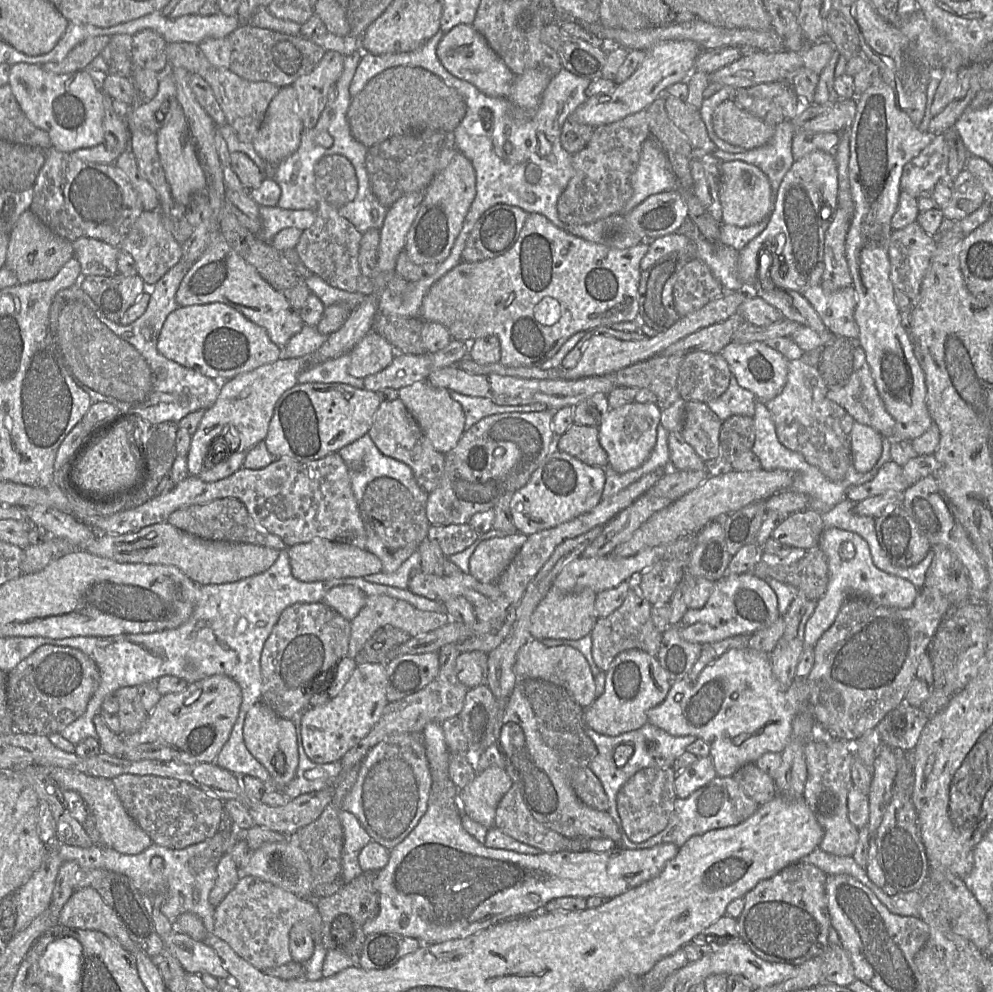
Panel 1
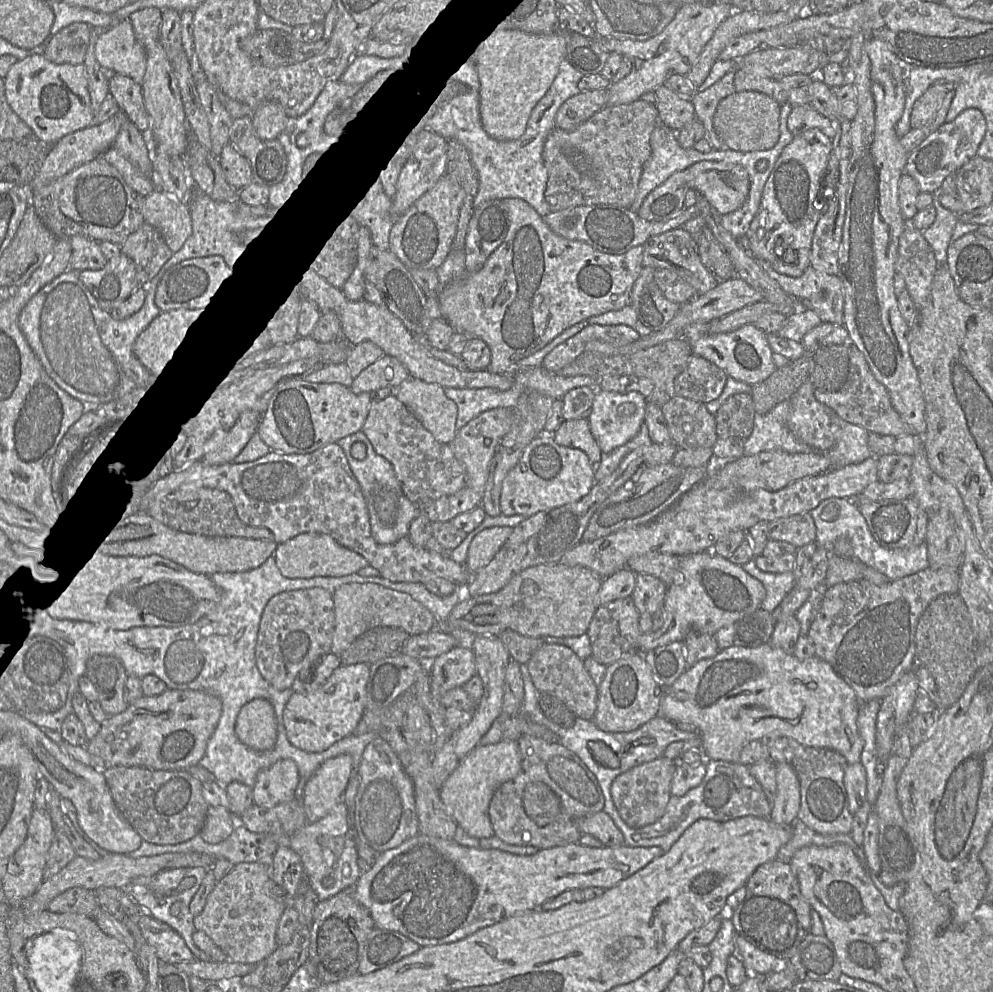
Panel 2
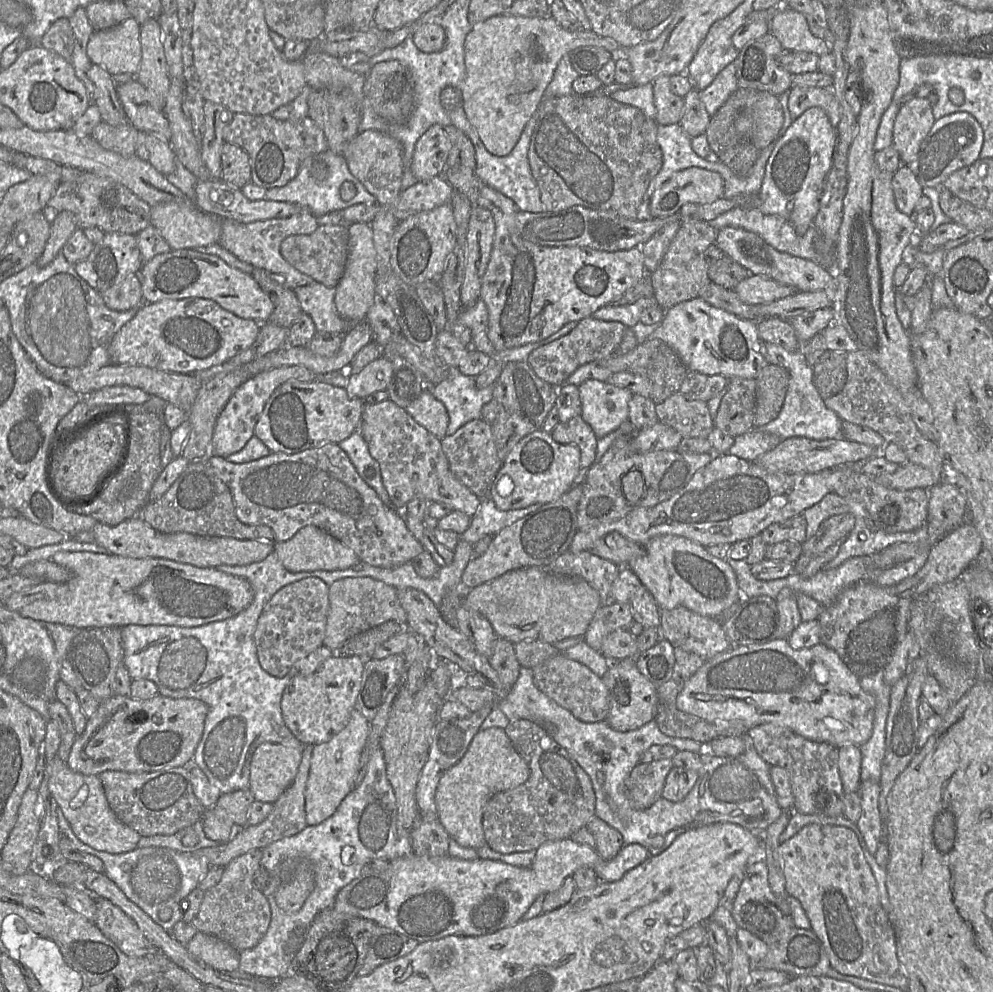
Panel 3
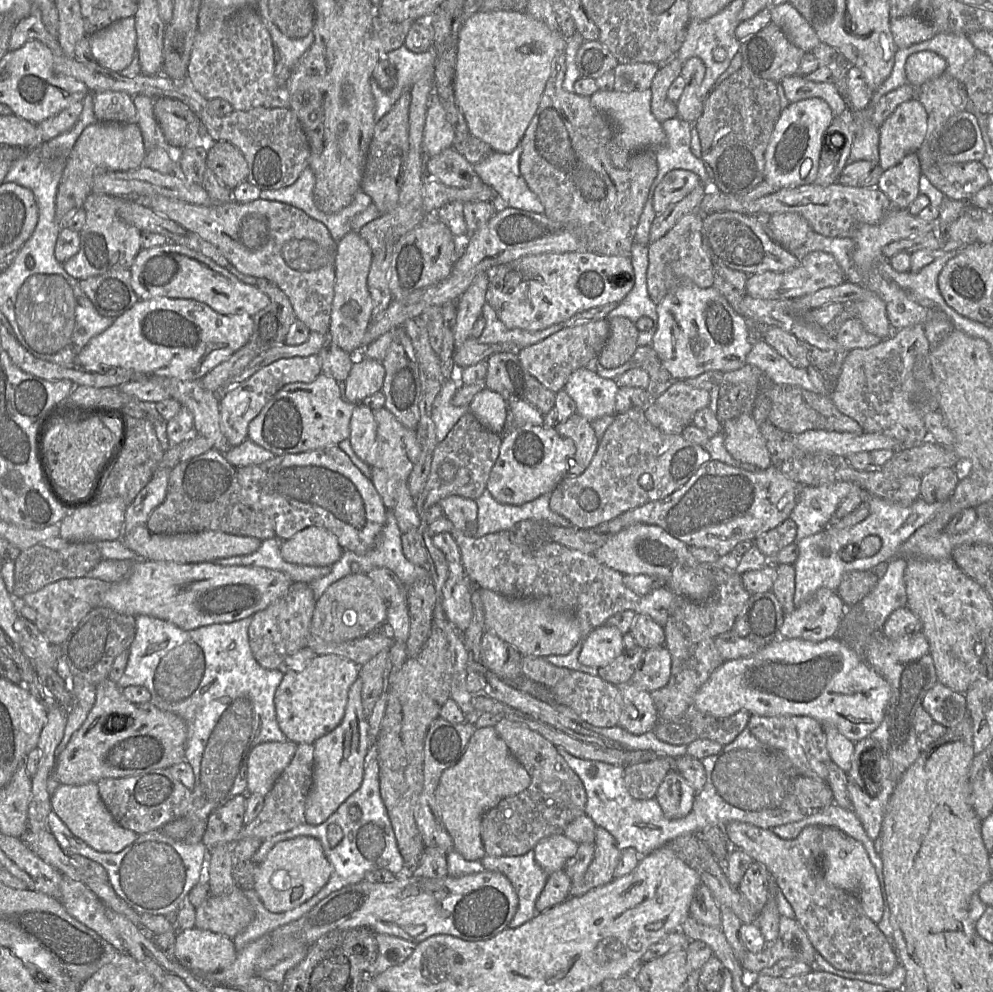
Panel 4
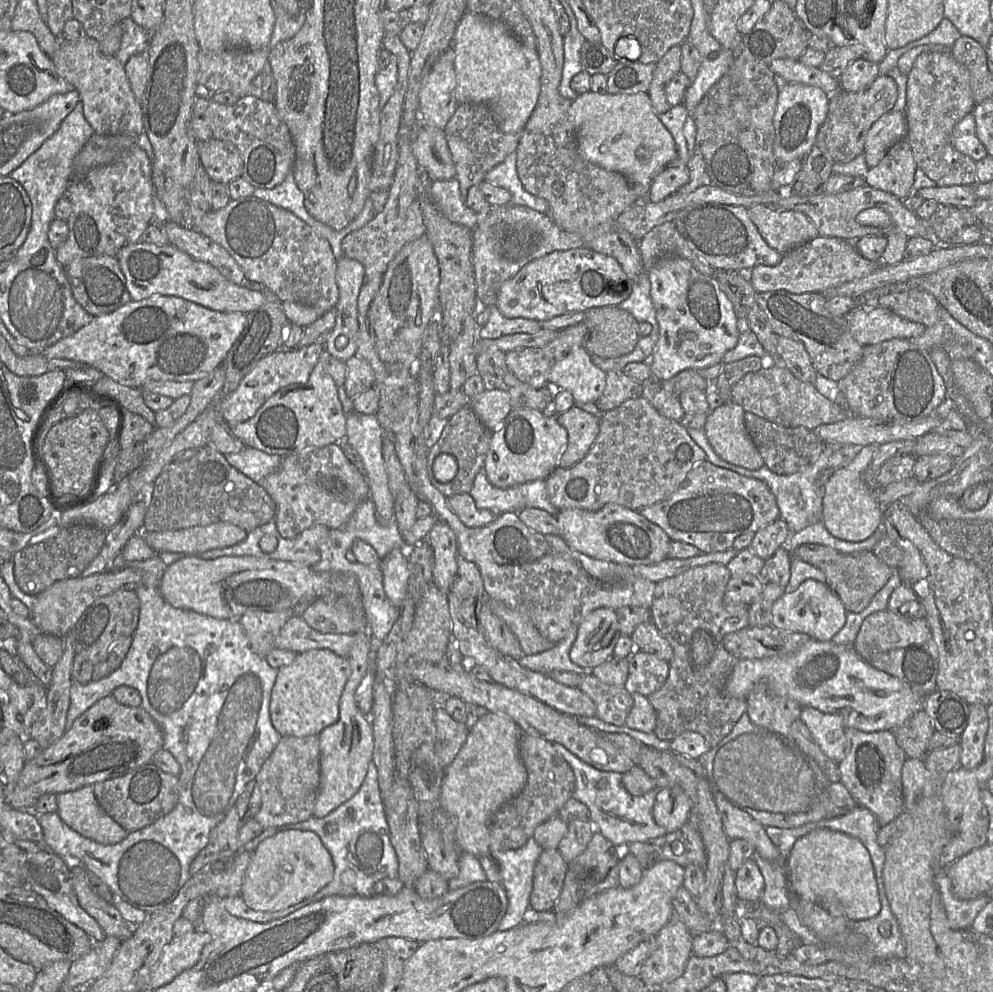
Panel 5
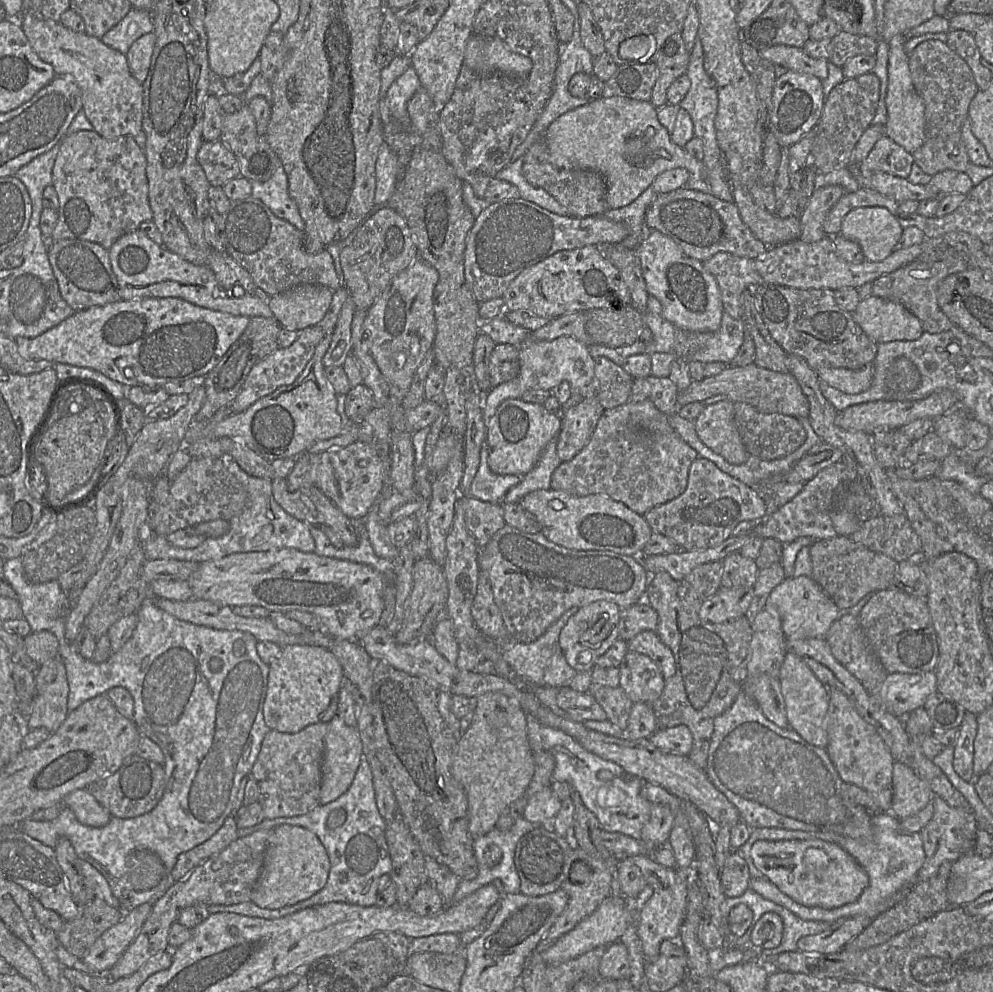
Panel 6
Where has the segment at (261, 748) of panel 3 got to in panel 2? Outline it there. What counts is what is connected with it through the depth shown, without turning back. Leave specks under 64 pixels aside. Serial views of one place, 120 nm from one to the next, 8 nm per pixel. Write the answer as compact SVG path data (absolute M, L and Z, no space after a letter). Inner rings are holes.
M282 759L257 774L252 787L254 804L271 808L295 798L299 782L297 764L292 759Z

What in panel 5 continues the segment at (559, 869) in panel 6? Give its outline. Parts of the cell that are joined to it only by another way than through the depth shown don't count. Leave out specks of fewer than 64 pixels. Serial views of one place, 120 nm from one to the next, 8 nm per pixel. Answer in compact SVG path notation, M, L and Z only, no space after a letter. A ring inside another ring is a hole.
M558 849L543 850L534 867L530 912L546 912L554 908L563 888L568 864Z

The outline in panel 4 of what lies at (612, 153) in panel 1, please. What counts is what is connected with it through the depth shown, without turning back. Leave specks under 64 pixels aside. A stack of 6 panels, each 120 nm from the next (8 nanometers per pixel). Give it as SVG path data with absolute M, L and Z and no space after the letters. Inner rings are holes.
M560 52L555 56L537 110L520 141L522 152L519 170L529 189L544 206L544 215L550 220L563 223L587 252L630 257L638 220L658 173L656 155L653 150L645 150L632 154L622 168L613 165L609 155L612 123L591 104L590 97L563 88L565 55L565 52Z

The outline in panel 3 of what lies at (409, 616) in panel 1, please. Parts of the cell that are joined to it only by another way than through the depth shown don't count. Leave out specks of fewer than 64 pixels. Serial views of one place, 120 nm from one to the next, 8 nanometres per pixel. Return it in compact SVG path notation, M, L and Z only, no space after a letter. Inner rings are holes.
M346 577L329 586L329 612L323 645L336 651L345 641L387 621L407 625L407 615L401 606L397 589L371 577Z

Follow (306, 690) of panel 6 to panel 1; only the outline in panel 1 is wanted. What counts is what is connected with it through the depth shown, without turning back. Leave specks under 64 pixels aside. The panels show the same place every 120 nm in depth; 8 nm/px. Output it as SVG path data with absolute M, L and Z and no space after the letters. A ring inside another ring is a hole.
M385 663L359 664L335 698L302 712L299 735L306 755L317 764L341 761L371 731L388 703Z

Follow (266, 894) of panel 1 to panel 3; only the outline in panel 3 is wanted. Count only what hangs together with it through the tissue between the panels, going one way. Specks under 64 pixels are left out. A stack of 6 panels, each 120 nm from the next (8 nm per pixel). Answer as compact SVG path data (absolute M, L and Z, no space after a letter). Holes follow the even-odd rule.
M253 849L225 866L220 881L205 891L199 911L190 922L198 931L227 942L239 952L255 947L271 920L268 899L253 885L253 876L261 867L261 858L262 850Z

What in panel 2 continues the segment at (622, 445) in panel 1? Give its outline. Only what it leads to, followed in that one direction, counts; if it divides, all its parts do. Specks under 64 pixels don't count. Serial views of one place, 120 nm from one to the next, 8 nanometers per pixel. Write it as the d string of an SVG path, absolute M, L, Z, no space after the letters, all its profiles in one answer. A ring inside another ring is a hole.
M596 389L587 418L590 431L602 453L609 453L630 441L644 424L647 399L638 392L619 393Z

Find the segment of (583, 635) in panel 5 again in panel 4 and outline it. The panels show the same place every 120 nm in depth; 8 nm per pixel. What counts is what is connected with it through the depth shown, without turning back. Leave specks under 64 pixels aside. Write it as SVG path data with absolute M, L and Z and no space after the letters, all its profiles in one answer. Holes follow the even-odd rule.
M603 624L595 628L584 640L579 662L595 668L611 663L625 651L623 636L615 626Z

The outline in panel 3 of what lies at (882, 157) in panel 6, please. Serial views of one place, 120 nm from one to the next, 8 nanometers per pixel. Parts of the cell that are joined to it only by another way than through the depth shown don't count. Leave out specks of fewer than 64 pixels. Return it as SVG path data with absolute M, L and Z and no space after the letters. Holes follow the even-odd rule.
M902 165L893 173L892 188L898 210L915 215L914 208L923 195L923 187L907 165Z

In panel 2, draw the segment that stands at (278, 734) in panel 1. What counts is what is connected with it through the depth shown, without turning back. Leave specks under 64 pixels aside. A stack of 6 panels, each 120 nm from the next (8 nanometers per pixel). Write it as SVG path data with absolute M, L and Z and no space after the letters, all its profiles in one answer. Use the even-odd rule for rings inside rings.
M256 698L245 704L236 720L238 739L256 751L273 749L277 740L277 719L272 704Z

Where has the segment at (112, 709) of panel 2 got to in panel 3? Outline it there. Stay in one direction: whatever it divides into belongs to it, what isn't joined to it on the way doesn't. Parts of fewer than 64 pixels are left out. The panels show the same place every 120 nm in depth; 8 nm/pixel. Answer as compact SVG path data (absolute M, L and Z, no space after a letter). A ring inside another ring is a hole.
M90 627L80 629L72 639L66 652L66 659L82 684L100 702L115 693L113 683L115 674L124 662L124 647L121 627Z

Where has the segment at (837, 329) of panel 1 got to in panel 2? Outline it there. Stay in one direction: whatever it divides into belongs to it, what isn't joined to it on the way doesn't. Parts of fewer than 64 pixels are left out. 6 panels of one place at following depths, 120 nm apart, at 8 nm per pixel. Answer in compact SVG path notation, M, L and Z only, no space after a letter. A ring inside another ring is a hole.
M759 262L759 264L779 283L786 293L795 299L800 300L804 308L815 311L821 319L821 323L844 325L843 285L841 279L837 275L821 272L810 265L800 277L790 277L776 272L765 262Z

